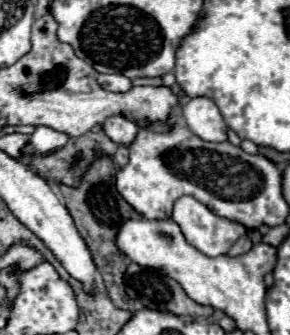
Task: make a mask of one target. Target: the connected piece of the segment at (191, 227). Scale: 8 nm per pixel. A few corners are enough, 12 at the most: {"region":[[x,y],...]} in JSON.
{"region":[[192,196],[172,220],[210,258],[226,254],[244,224],[212,214]]}

